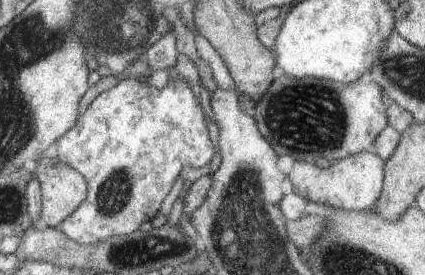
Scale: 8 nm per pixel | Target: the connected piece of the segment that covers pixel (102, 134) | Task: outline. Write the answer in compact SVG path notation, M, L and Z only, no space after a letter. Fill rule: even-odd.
M178 74L176 80L168 80L162 90L130 76L116 88L100 94L78 118L78 124L56 142L56 160L76 168L82 176L86 176L90 184L86 202L60 224L60 230L66 236L84 246L96 246L108 242L118 234L130 236L138 232L144 222L152 222L160 214L164 200L168 198L176 178L186 166L200 168L212 162L216 148L212 144L212 136L204 118L204 114L210 114L210 110L206 106L206 100L198 100L194 92L196 88L192 88L188 80L182 78L182 74Z

